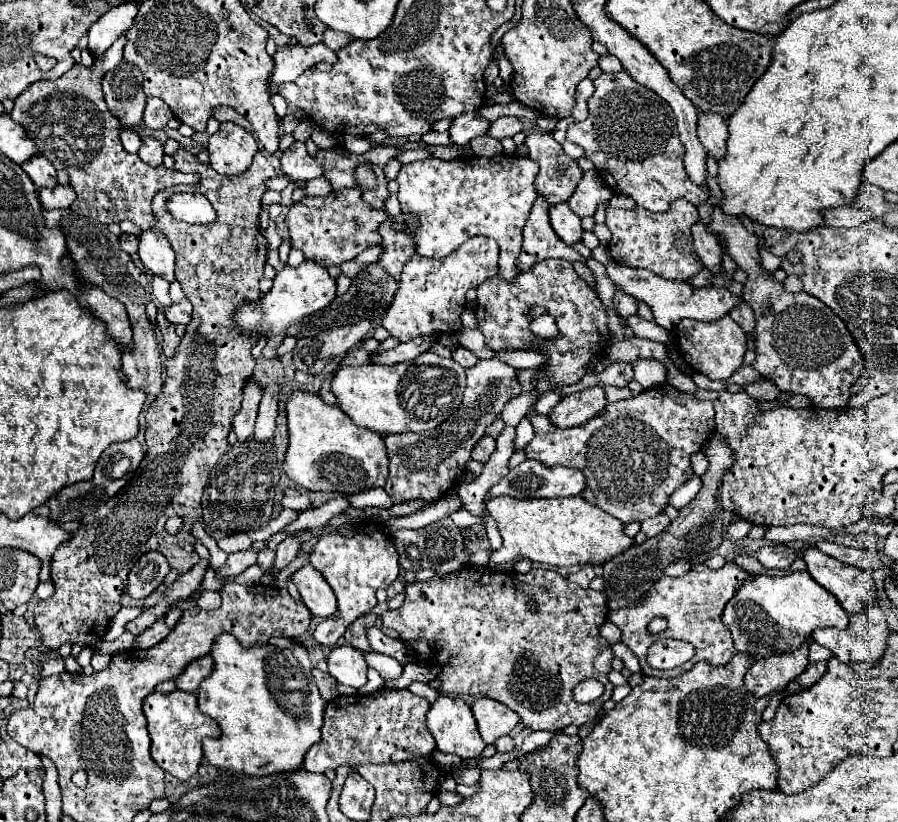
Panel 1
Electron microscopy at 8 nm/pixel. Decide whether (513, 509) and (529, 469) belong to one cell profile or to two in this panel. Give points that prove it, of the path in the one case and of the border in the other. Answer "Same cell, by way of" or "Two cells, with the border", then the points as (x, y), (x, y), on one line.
Two cells, with the border (486, 508), (486, 504), (490, 500), (493, 500), (498, 496), (509, 496), (510, 498), (517, 499), (552, 499), (582, 495)

